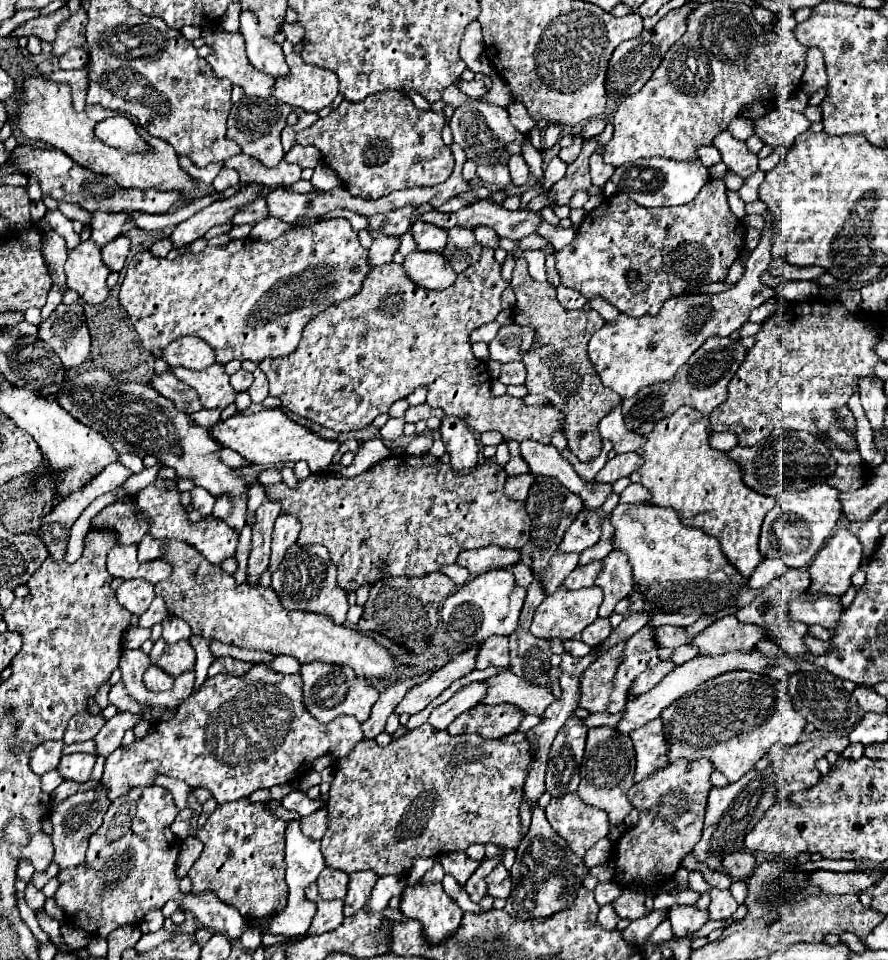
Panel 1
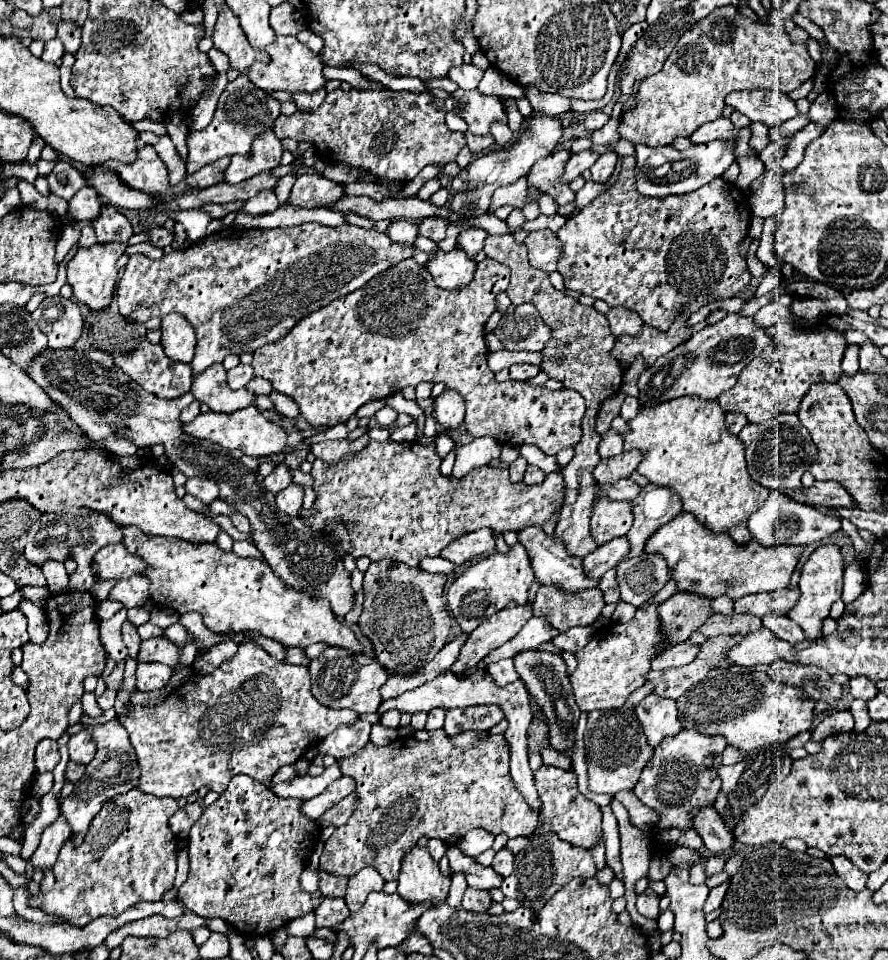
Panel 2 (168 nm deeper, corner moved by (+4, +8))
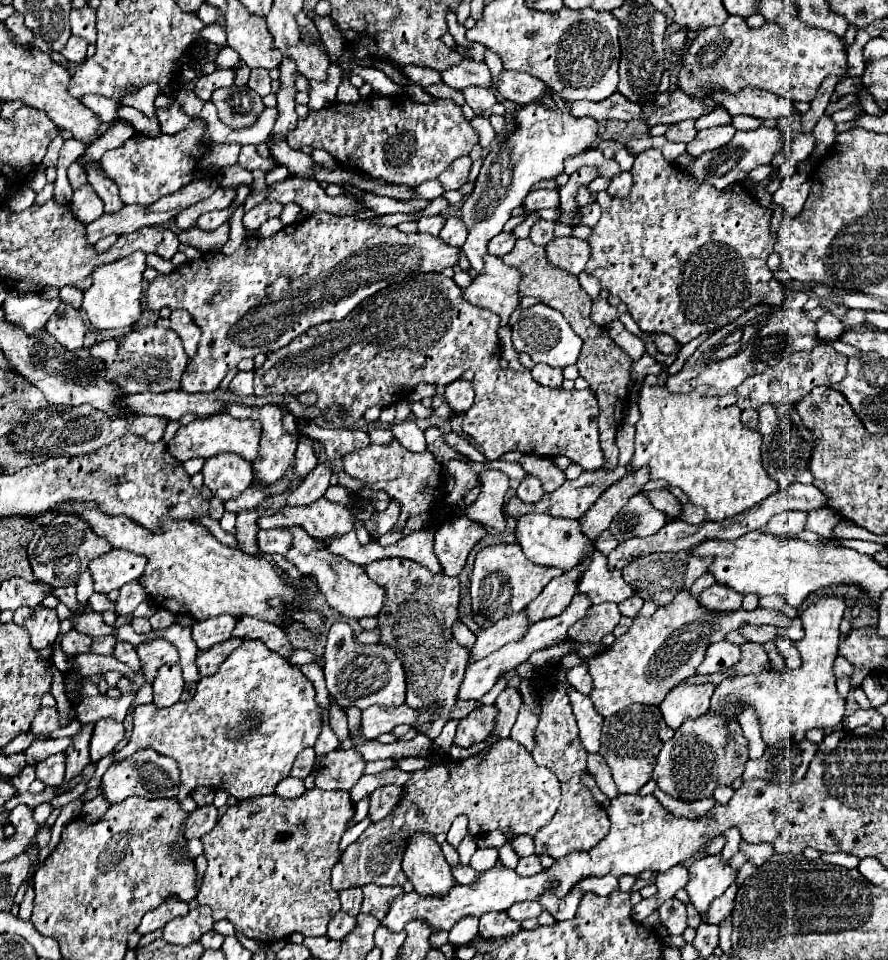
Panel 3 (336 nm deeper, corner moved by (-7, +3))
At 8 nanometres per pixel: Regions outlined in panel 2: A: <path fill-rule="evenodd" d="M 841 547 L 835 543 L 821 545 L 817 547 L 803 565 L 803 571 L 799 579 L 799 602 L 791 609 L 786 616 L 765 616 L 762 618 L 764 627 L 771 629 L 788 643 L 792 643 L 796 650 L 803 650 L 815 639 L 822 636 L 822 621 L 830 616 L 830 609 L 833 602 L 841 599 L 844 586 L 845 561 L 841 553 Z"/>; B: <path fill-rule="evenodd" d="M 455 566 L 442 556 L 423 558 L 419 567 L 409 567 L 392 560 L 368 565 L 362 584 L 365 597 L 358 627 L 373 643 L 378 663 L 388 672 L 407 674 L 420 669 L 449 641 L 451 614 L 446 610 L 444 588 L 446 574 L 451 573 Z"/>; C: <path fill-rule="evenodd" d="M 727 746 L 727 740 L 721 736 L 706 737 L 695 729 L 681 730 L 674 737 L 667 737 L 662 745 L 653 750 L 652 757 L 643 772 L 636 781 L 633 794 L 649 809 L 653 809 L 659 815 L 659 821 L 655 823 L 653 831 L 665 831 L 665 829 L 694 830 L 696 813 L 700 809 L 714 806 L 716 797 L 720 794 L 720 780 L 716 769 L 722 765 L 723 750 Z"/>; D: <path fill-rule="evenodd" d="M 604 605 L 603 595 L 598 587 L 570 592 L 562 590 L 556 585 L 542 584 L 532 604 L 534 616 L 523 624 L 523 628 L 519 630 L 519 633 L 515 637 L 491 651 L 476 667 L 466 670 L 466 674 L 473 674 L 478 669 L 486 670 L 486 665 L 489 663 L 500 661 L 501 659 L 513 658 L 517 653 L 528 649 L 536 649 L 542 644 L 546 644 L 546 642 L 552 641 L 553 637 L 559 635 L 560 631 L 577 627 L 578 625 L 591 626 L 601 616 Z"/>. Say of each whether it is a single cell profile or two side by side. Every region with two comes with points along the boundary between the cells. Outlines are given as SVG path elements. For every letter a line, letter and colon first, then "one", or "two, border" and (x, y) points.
A: two, border (785, 616), (788, 616), (798, 624), (805, 634), (805, 640), (799, 642), (795, 647)
B: two, border (419, 567), (429, 572), (442, 572), (445, 574)
C: one
D: two, border (533, 616), (542, 615), (549, 624), (560, 630)

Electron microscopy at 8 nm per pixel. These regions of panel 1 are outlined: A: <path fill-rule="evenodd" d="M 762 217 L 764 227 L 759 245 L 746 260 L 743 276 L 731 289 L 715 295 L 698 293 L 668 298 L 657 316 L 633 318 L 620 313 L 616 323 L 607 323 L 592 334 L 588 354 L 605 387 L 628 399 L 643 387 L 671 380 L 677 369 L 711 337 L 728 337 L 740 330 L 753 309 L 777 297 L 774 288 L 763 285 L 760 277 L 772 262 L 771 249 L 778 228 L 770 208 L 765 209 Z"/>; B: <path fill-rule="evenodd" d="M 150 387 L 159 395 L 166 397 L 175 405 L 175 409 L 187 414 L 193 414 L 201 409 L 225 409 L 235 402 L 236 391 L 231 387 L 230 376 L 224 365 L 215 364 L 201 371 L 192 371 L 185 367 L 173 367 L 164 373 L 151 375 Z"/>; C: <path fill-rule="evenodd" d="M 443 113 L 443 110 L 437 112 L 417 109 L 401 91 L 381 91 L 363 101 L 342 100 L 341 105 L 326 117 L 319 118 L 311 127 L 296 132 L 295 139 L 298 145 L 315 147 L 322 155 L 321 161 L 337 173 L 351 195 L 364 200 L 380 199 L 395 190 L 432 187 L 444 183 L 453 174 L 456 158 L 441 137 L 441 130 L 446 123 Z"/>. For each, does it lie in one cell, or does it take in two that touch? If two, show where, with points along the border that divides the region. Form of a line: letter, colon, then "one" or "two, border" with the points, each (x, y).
A: one
B: two, border (170, 369), (195, 391), (200, 404), (204, 408)
C: one

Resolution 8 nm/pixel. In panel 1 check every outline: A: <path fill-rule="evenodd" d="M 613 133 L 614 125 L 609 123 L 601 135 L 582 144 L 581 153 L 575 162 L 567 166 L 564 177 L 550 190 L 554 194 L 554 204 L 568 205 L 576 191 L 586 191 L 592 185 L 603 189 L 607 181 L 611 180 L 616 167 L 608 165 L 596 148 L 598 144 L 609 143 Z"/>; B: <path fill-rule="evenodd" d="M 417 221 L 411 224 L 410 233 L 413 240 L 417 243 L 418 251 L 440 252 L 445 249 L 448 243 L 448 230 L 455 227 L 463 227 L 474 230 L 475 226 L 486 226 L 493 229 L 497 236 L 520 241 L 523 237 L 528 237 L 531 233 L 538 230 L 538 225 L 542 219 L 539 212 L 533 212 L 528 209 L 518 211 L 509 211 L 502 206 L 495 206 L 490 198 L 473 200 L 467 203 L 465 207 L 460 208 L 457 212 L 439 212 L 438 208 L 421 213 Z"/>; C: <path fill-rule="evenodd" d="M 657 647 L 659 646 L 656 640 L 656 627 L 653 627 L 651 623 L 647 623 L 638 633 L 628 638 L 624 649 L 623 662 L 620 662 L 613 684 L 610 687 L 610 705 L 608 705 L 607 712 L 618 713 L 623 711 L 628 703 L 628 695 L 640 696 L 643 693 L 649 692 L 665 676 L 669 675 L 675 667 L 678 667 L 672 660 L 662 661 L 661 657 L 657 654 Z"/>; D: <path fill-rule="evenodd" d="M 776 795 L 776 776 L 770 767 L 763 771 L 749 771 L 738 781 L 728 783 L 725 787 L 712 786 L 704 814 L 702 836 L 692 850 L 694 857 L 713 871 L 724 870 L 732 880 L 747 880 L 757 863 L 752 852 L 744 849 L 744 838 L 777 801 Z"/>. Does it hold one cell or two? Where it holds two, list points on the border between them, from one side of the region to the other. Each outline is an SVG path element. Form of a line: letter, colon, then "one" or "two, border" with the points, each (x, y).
A: two, border (595, 152), (589, 158), (589, 176), (592, 184)
B: two, border (418, 220), (423, 220), (447, 230)
C: two, border (661, 662), (645, 669), (628, 688), (627, 692), (629, 694)
D: two, border (743, 849), (729, 852), (721, 860), (722, 869)

